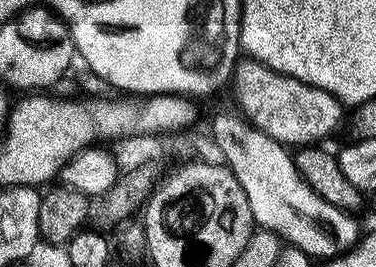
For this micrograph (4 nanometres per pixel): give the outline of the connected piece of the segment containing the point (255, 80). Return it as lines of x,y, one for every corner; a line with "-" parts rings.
239,61
232,79
232,90
233,86
237,109
242,117
287,148
310,148
325,143
322,141
332,137
341,128
342,121
348,118
347,107
336,96
289,78
262,62

